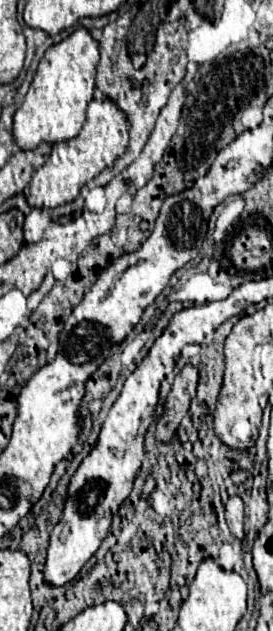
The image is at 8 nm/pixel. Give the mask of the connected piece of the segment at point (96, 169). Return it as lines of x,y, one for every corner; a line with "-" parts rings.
92,100
86,110
86,122
80,134
72,140
52,146
50,158
40,166
28,186
26,200
32,208
56,208
66,202
72,202
82,186
96,178
104,168
112,166
128,148
128,126
124,114
110,100
96,102

